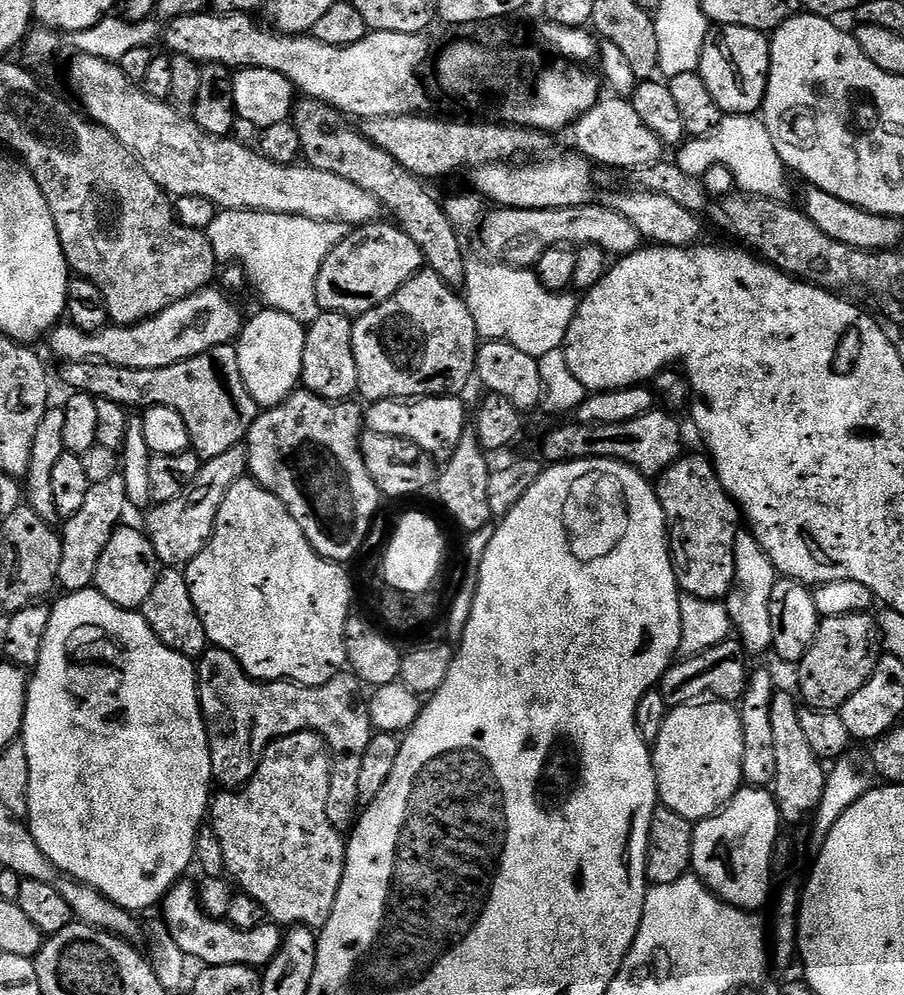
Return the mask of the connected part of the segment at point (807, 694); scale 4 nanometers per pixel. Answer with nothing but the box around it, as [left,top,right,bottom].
[798,612,878,712]

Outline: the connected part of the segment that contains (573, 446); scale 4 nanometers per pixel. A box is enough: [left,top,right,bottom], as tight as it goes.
[543,410,685,478]

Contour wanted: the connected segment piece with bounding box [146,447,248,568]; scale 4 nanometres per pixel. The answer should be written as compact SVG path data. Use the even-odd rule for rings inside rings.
M243 447L226 450L226 454L218 454L218 458L203 461L194 482L190 482L190 486L186 486L186 490L182 490L178 498L170 498L170 502L156 504L147 513L148 541L151 542L156 559L161 565L180 568L198 558L198 554L202 554L214 534L218 510L226 494L230 494L230 486L245 479L247 472L247 451Z

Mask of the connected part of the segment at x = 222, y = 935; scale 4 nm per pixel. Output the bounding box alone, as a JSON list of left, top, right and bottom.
[162,878,282,969]

